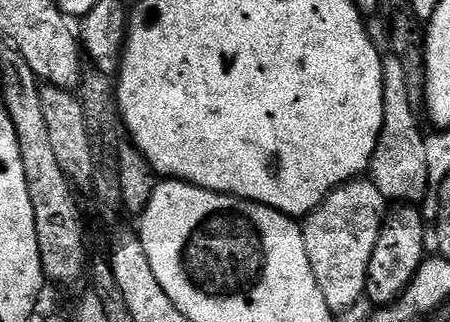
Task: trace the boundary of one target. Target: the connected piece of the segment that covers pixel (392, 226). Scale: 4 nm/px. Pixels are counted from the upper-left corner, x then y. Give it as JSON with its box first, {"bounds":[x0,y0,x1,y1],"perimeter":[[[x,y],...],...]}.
{"bounds":[365,206,426,306],"perimeter":[[[393,206],[386,211],[379,238],[369,263],[369,277],[365,283],[365,296],[373,306],[393,304],[407,290],[415,278],[421,261],[426,259],[425,220],[417,206]]]}

